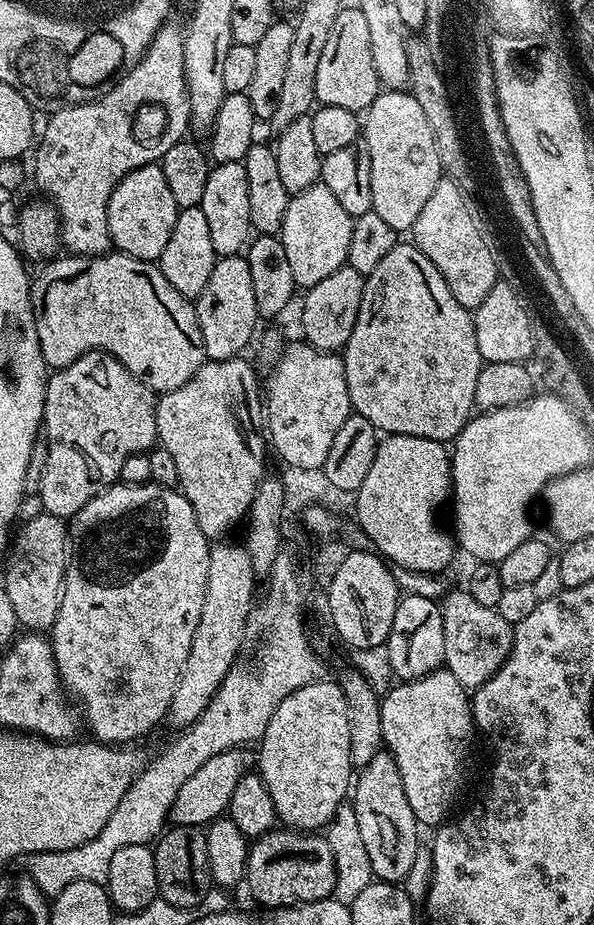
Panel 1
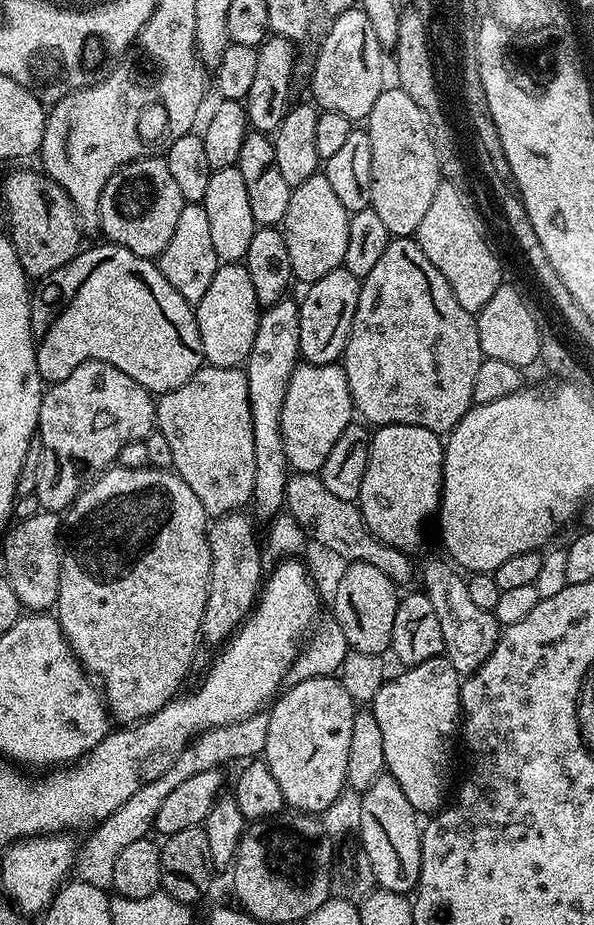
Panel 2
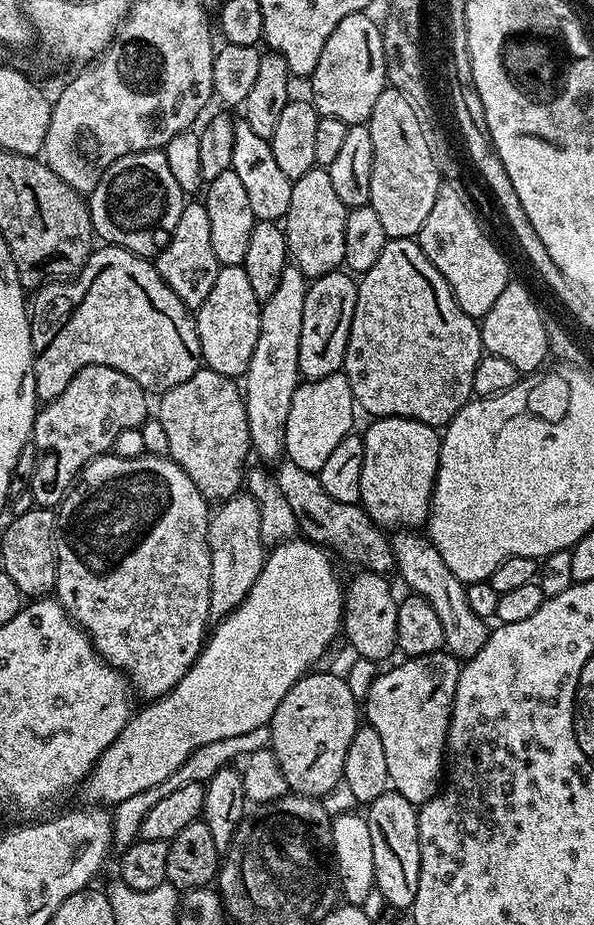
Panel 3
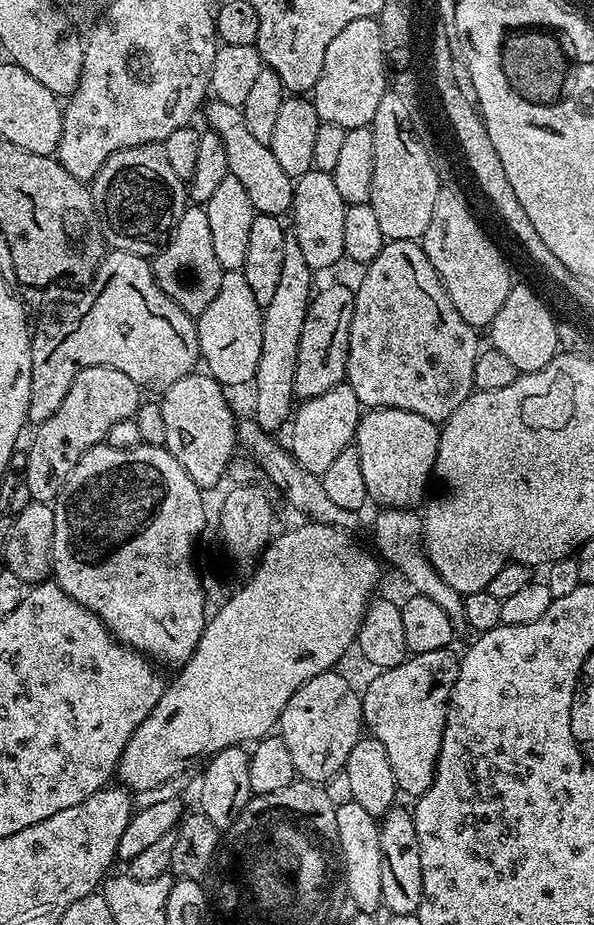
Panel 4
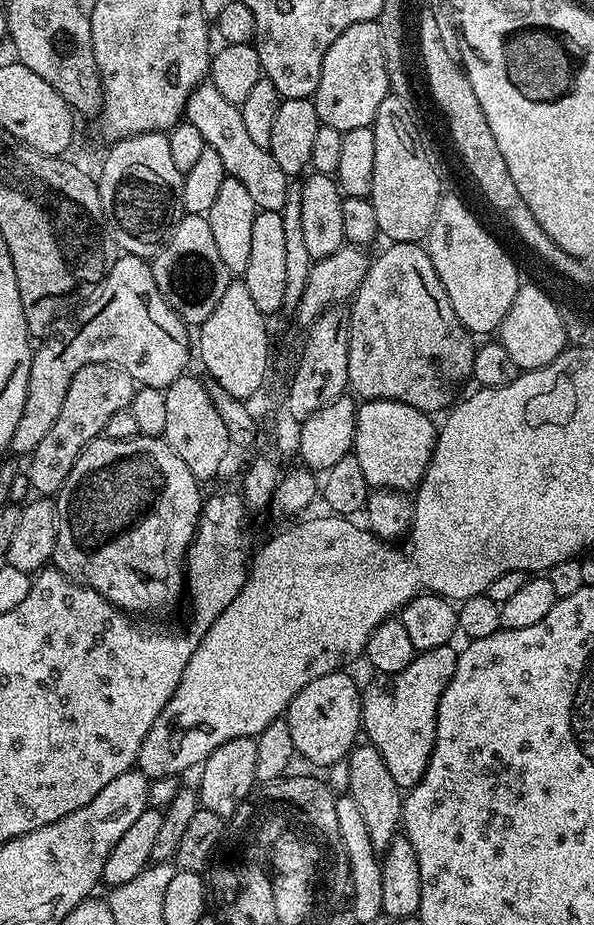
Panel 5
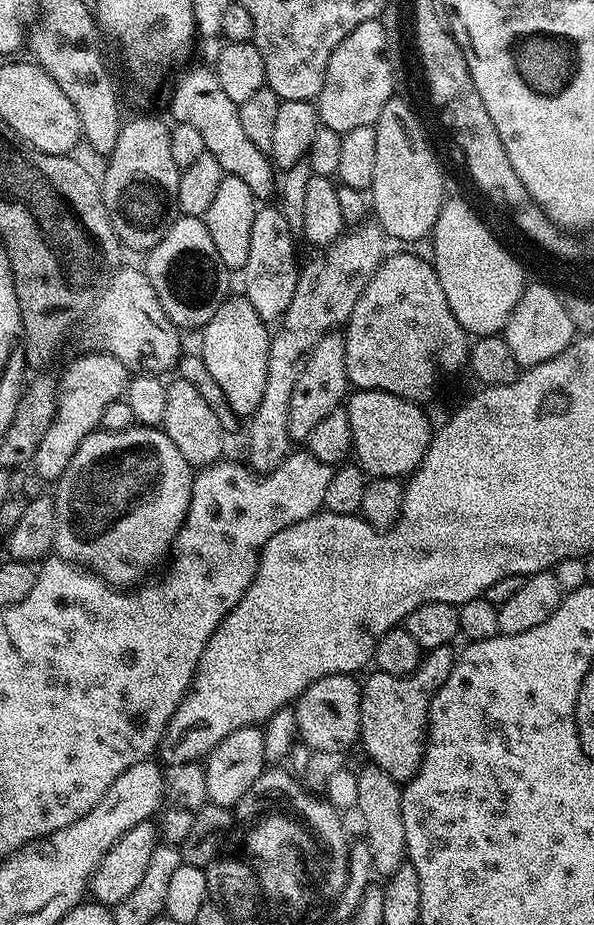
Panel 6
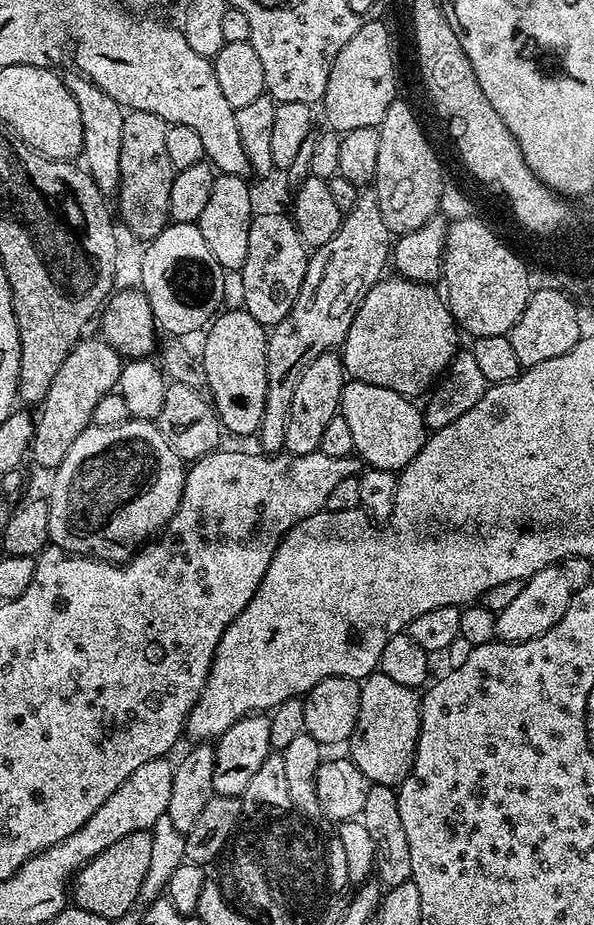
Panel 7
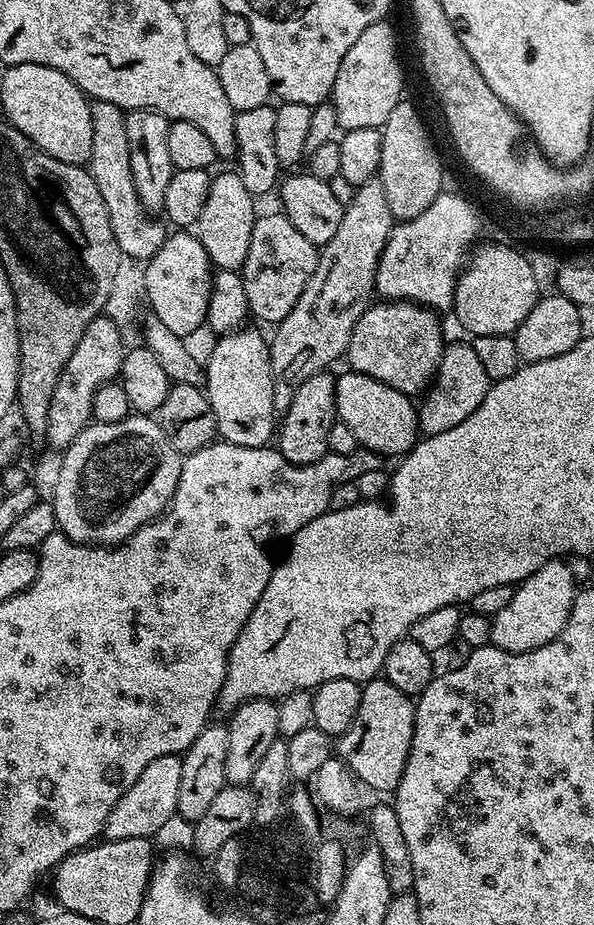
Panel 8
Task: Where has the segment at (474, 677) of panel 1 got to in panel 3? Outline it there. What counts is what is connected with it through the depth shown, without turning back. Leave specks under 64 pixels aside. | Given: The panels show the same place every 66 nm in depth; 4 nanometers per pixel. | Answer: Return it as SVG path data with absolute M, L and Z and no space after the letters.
M400 530L391 537L390 545L396 559L395 571L400 572L401 578L412 587L409 589L415 595L434 606L434 614L438 614L442 622L444 648L461 662L474 658L474 654L478 654L478 650L486 646L490 628L485 620L474 614L474 610L470 610L470 602L466 602L464 583L454 578L450 566L442 562L442 554L438 554L427 535L416 530Z

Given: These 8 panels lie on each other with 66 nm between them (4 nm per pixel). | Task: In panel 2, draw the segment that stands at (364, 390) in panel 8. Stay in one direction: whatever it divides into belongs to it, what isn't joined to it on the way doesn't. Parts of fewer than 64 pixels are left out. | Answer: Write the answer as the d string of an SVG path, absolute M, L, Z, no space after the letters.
M386 424L371 433L358 507L366 526L383 544L405 550L419 546L424 536L424 519L440 507L444 445L437 433L422 426Z

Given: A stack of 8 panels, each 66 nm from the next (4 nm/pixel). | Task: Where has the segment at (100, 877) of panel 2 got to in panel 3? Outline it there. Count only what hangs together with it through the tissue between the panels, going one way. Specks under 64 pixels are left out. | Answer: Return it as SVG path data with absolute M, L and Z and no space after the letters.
M265 726L258 730L250 730L250 734L242 734L238 738L222 738L218 742L210 742L210 746L202 746L198 750L194 750L194 754L190 754L190 758L186 758L186 762L182 762L182 766L178 766L178 770L174 770L174 774L170 774L170 778L166 778L166 782L158 782L158 786L150 786L150 790L142 790L142 794L134 794L131 798L126 798L126 802L115 805L112 812L112 839L115 847L123 850L129 844L136 843L140 835L142 818L146 818L146 814L158 801L168 797L172 791L178 790L178 786L204 784L218 770L236 762L232 760L238 759L237 761L239 761L241 758L246 758L254 750L269 747L271 742L272 729Z

